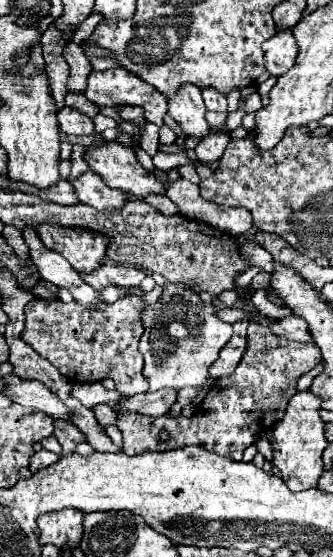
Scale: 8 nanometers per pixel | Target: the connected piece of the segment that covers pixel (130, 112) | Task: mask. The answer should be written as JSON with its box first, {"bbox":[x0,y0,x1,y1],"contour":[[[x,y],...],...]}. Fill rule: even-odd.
{"bbox":[118,107,146,127],"contour":[[[118,107],[118,113],[122,117],[122,121],[132,121],[136,127],[144,127],[146,119],[144,119],[144,111],[142,109],[136,109],[136,107]]]}

